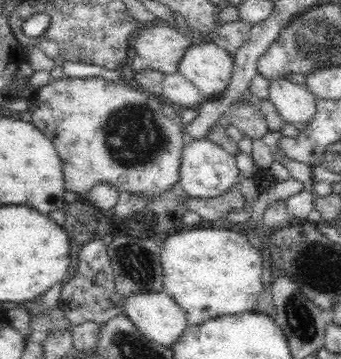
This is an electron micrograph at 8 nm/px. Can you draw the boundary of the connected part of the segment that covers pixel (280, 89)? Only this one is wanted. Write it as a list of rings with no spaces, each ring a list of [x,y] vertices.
[[[282,77],[269,80],[269,99],[272,100],[283,122],[303,127],[316,114],[317,97],[304,85],[294,84]]]

